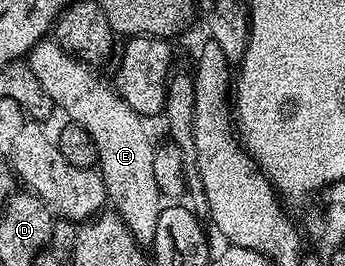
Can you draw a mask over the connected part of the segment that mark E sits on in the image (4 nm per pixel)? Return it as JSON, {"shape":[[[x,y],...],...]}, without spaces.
{"shape":[[[46,38],[29,51],[29,69],[39,78],[39,86],[47,90],[54,105],[69,115],[74,124],[83,126],[95,142],[99,171],[105,183],[105,194],[112,211],[125,223],[127,230],[142,246],[152,245],[155,226],[163,207],[163,195],[155,180],[155,141],[145,129],[146,121],[117,93],[116,87],[104,84],[94,69],[82,64],[57,45],[56,39]]]}

